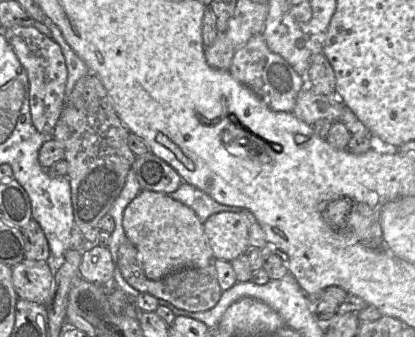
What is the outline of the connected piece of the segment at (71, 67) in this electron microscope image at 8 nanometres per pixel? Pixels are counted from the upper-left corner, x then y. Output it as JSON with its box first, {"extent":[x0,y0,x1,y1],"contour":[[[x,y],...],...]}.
{"extent":[43,16,91,106],"contour":[[[47,16],[43,22],[46,27],[49,27],[52,33],[52,38],[59,44],[65,57],[67,66],[67,83],[65,87],[65,106],[66,98],[69,97],[77,81],[90,75],[91,71],[86,63],[76,54],[72,47],[65,40],[58,26]]]}

